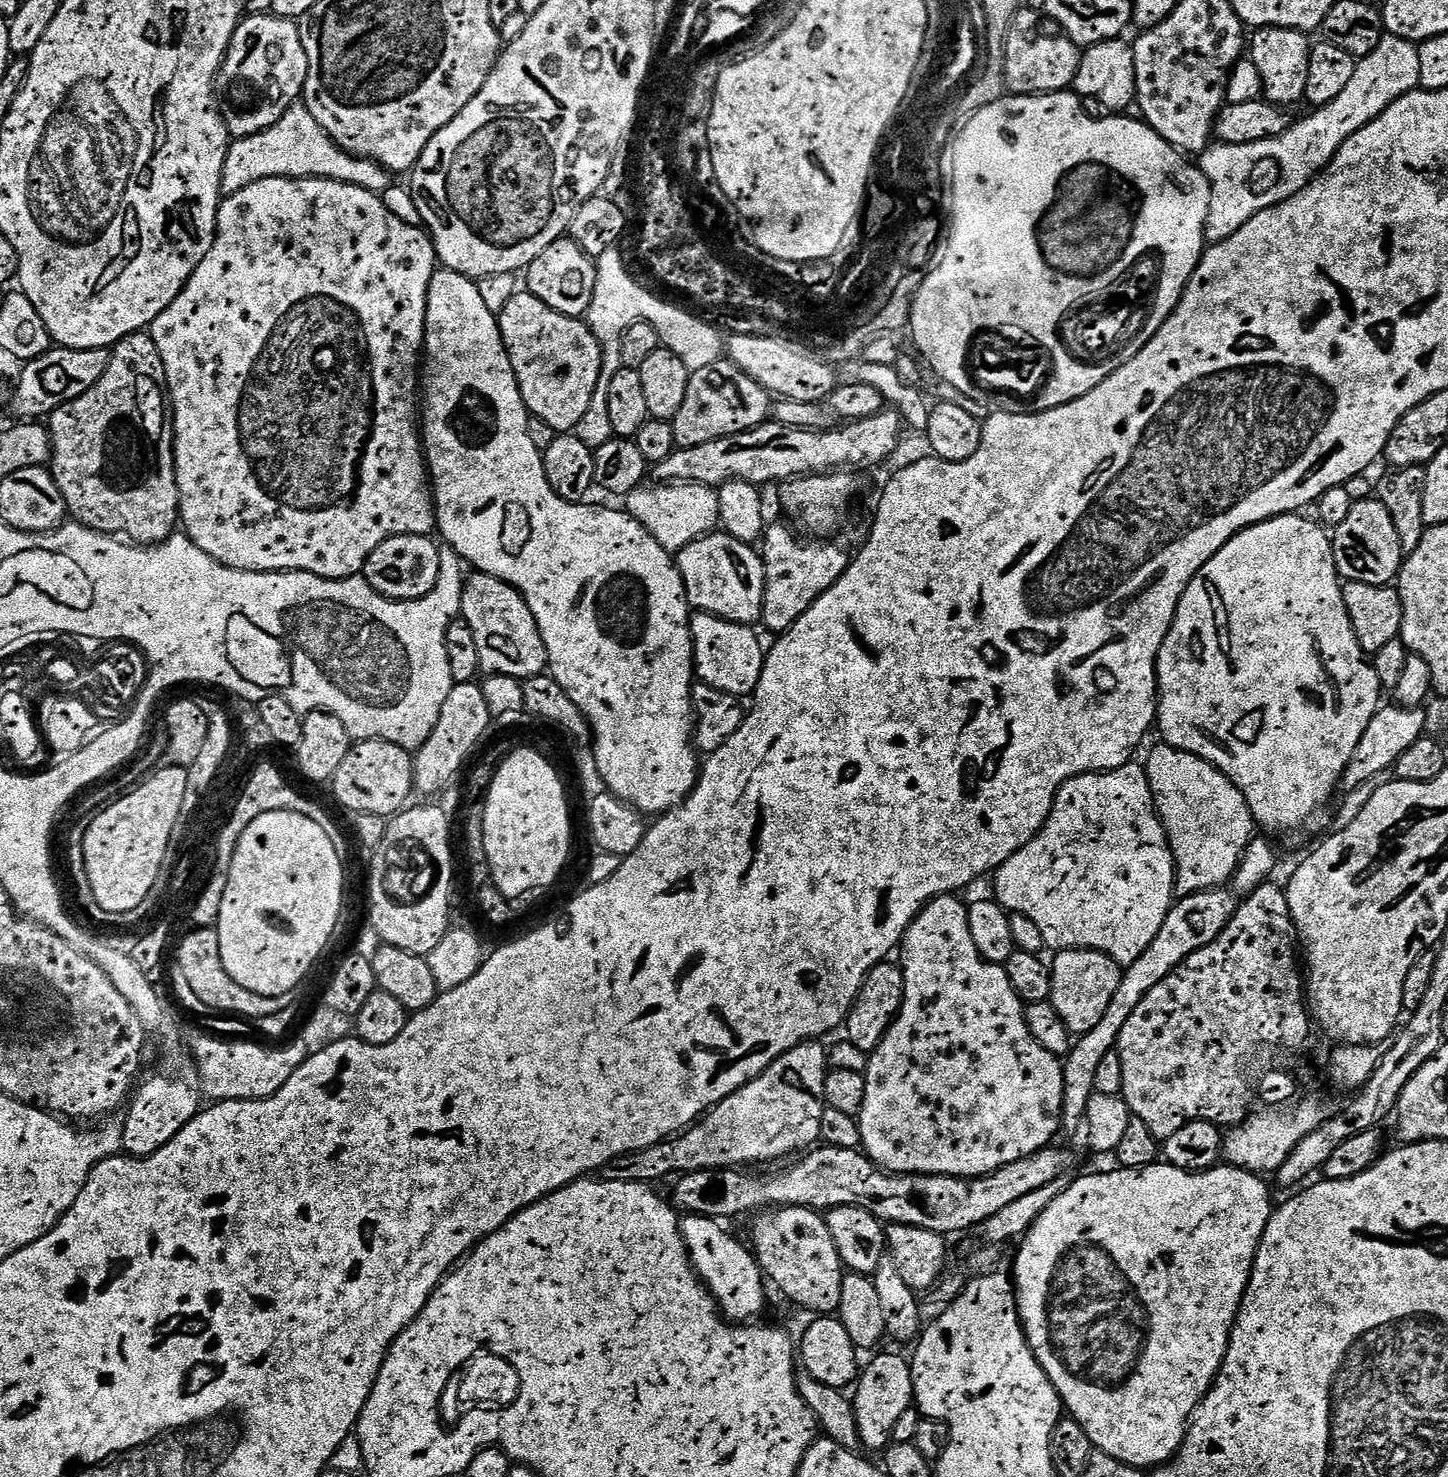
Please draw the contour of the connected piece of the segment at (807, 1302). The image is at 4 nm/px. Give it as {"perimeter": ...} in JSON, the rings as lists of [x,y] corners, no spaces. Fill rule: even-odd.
{"perimeter":[[[781,1208],[761,1215],[756,1229],[752,1232],[751,1247],[754,1259],[769,1281],[776,1283],[776,1288],[788,1300],[793,1300],[800,1308],[809,1308],[812,1314],[836,1314],[842,1302],[842,1282],[845,1267],[838,1254],[838,1246],[834,1246],[834,1238],[830,1238],[827,1219],[814,1208]]]}

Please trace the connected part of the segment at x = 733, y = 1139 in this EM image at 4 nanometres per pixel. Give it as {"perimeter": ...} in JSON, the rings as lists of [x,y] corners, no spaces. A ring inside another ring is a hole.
{"perimeter":[[[806,1040],[779,1056],[758,1078],[754,1078],[745,1088],[730,1094],[683,1134],[677,1134],[646,1150],[622,1154],[611,1160],[602,1169],[603,1179],[651,1185],[652,1180],[664,1180],[667,1176],[675,1177],[677,1174],[715,1168],[739,1169],[741,1166],[748,1166],[744,1164],[764,1164],[767,1160],[780,1160],[791,1152],[803,1153],[820,1140],[822,1114],[826,1107],[821,1097],[824,1095],[824,1080],[829,1071],[830,1056],[824,1044],[820,1040]]]}

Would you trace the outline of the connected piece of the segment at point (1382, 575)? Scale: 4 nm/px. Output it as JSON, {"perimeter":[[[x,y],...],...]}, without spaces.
{"perimeter":[[[1369,498],[1353,502],[1349,516],[1343,520],[1342,526],[1334,529],[1331,538],[1336,571],[1345,581],[1382,586],[1391,585],[1399,577],[1406,553],[1398,542],[1398,530],[1394,530],[1394,521],[1380,500]]]}

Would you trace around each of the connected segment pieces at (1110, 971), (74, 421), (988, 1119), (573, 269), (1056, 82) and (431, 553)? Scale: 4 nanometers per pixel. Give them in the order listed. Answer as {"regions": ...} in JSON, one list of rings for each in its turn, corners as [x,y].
{"regions":[[[[1066,948],[1055,953],[1050,960],[1052,970],[1052,998],[1054,1010],[1066,1022],[1069,1032],[1077,1037],[1086,1035],[1102,1019],[1110,1007],[1122,975],[1121,965],[1106,954],[1091,952],[1088,948]]],[[[147,331],[136,332],[125,340],[120,340],[111,349],[112,361],[106,366],[106,374],[82,394],[82,398],[74,398],[74,402],[66,402],[52,411],[47,417],[46,427],[52,435],[52,463],[50,471],[58,490],[62,490],[62,498],[68,507],[68,516],[75,523],[92,528],[95,532],[119,534],[140,546],[162,544],[169,536],[177,531],[180,518],[180,495],[176,481],[176,449],[174,447],[174,433],[170,419],[170,400],[166,395],[168,379],[166,370],[162,366],[162,358],[158,354],[158,346],[154,346],[151,335]]],[[[956,894],[947,896],[936,896],[925,908],[914,918],[912,925],[906,930],[903,940],[900,941],[898,949],[898,963],[904,971],[904,1001],[900,1007],[900,1013],[896,1016],[896,1021],[888,1027],[888,1032],[882,1038],[882,1042],[876,1047],[868,1058],[868,1069],[864,1072],[866,1078],[866,1102],[862,1104],[862,1110],[859,1114],[860,1121],[860,1148],[864,1155],[884,1169],[885,1172],[899,1174],[902,1176],[985,1176],[994,1170],[998,1170],[1002,1166],[1010,1166],[1010,1162],[1018,1162],[1022,1158],[1026,1158],[1030,1154],[1034,1154],[1038,1150],[1049,1147],[1053,1143],[1052,1140],[1056,1136],[1056,1131],[1062,1128],[1062,1106],[1064,1105],[1064,1066],[1063,1063],[1054,1055],[1046,1050],[1042,1050],[1042,1046],[1038,1046],[1038,1042],[1034,1038],[1034,1034],[1030,1034],[1028,1023],[1024,1017],[1025,1003],[1014,990],[1014,986],[1010,986],[1010,978],[1008,977],[1007,967],[991,964],[989,960],[984,960],[982,954],[978,954],[978,946],[974,946],[974,938],[970,938],[970,922],[968,921],[968,904],[960,901],[961,897]]],[[[561,238],[546,246],[546,250],[542,250],[542,254],[538,254],[534,262],[530,262],[526,269],[527,276],[527,292],[534,294],[534,298],[546,302],[550,310],[558,310],[558,314],[577,318],[587,317],[590,302],[594,302],[596,260],[585,254],[582,246],[578,246],[572,239]]],[[[1030,6],[1021,7],[1010,26],[1006,38],[1006,89],[1011,95],[1045,96],[1047,92],[1063,92],[1072,88],[1074,78],[1078,74],[1082,49],[1063,34],[1056,34],[1056,37],[1047,36],[1043,26],[1045,27],[1041,16]]],[[[392,536],[370,554],[362,573],[364,579],[389,600],[417,600],[430,594],[440,577],[442,563],[441,549],[436,549],[434,541],[432,536]]]]}

